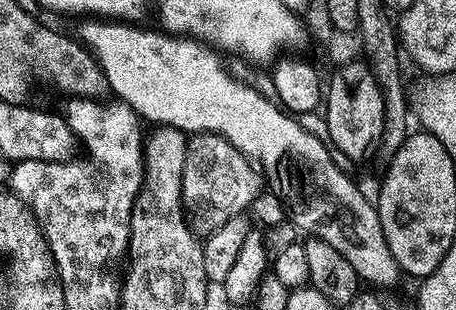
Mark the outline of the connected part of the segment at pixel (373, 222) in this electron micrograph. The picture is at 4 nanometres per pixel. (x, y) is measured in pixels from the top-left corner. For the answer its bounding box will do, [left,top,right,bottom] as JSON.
[78,20,402,286]

